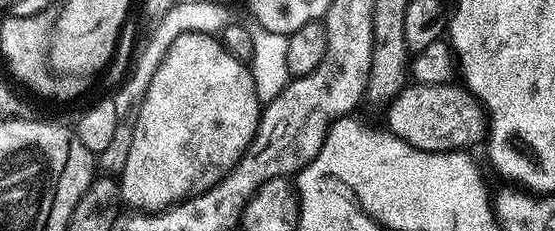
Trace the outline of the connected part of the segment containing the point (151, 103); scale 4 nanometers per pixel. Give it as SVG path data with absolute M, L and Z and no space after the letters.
M183 31L172 43L172 47L168 47L160 67L156 67L156 75L152 75L152 79L148 83L148 91L142 96L142 104L138 106L132 118L134 122L132 148L128 151L128 163L124 163L120 174L123 202L134 211L161 211L169 209L170 206L176 205L196 193L208 191L216 183L220 183L220 179L227 177L235 163L242 158L244 151L252 143L255 133L258 132L259 116L260 102L255 95L254 77L250 74L247 62L236 60L232 54L223 48L221 40L217 36L209 33Z

